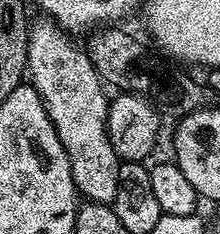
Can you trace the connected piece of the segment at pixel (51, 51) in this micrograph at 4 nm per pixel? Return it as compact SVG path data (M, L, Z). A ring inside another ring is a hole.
M57 23L38 24L29 29L26 41L26 66L29 79L34 89L41 94L46 103L46 111L50 114L50 121L57 130L62 140L66 153L70 158L74 185L78 187L79 193L87 201L95 204L113 205L116 198L116 186L118 185L118 166L120 163L119 153L106 141L108 137L108 95L102 89L104 80L98 76L93 68L89 56L83 49L73 44L71 37L58 27Z

